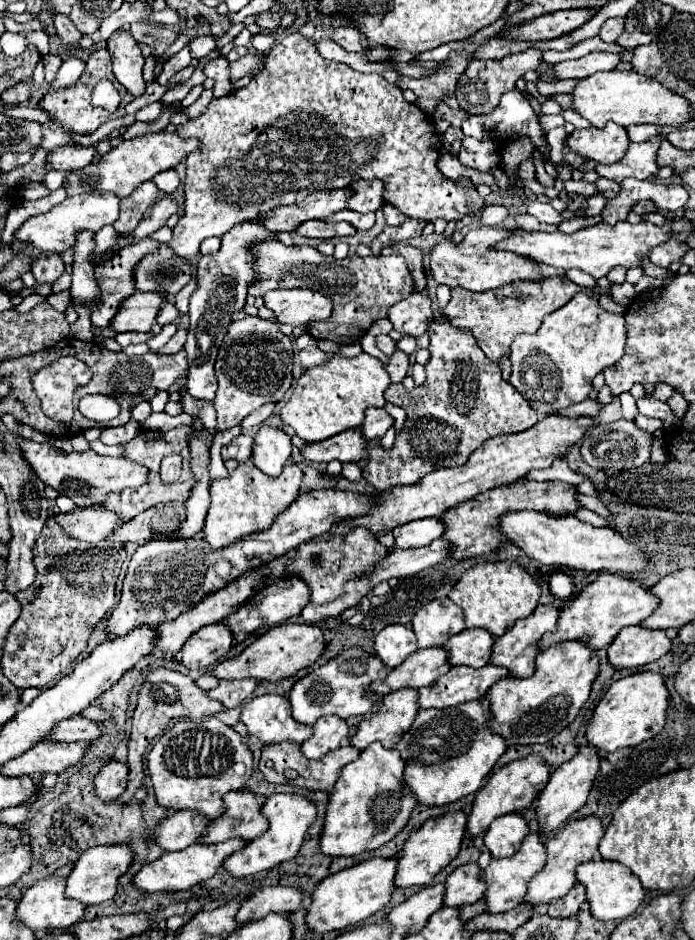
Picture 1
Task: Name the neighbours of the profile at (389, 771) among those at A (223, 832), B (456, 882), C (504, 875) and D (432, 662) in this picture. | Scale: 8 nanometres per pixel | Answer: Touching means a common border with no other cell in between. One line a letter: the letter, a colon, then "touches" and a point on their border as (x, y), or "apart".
A: apart
B: apart
C: apart
D: apart

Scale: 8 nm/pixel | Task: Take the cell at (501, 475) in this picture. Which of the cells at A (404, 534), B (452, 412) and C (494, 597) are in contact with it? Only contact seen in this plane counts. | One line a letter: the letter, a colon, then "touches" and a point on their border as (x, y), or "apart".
A: touches (416, 519)
B: touches (466, 459)
C: apart

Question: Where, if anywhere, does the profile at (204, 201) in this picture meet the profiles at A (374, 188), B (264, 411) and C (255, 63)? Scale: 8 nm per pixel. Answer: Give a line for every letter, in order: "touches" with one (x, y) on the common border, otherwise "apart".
A: touches (373, 179)
B: apart
C: touches (263, 68)

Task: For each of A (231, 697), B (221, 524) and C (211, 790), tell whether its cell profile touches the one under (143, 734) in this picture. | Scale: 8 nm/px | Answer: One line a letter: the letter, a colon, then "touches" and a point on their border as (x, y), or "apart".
A: touches (216, 699)
B: apart
C: touches (164, 732)

